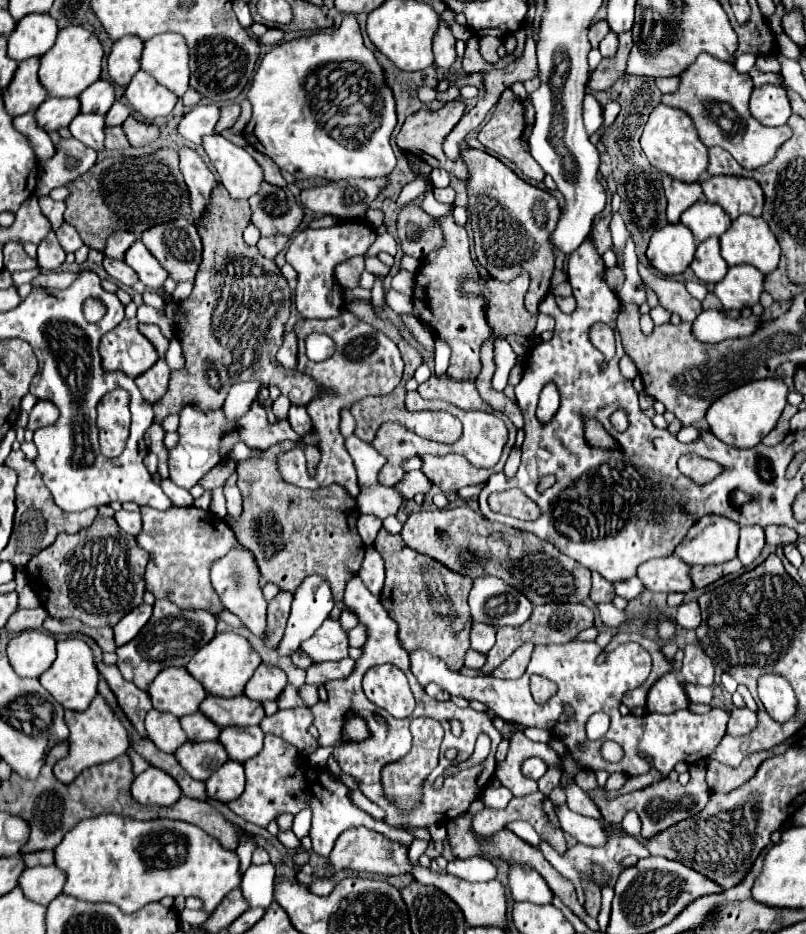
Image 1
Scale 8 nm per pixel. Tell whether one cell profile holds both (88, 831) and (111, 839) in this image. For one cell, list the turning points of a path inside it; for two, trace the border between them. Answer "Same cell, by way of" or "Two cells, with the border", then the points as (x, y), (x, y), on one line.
Same cell, by way of (88, 827)

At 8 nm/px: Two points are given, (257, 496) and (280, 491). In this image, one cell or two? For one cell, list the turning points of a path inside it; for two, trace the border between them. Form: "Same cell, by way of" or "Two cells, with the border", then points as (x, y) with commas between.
Same cell, by way of (268, 498)

